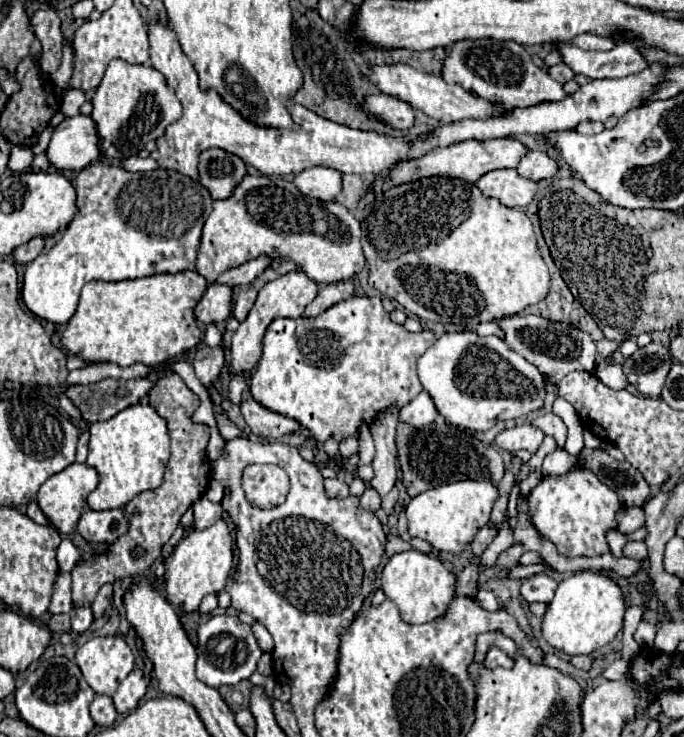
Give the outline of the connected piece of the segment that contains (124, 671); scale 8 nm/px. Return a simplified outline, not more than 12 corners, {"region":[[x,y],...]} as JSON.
{"region":[[99,635],[75,663],[99,695],[113,695],[135,667],[123,637]]}

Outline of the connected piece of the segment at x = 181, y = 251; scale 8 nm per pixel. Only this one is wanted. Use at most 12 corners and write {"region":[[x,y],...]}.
{"region":[[167,169],[79,171],[79,211],[25,269],[33,315],[81,287],[195,269],[213,203]]}

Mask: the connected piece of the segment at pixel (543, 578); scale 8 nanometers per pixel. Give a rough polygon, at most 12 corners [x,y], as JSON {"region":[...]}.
{"region":[[547,573],[523,581],[521,595],[527,603],[549,603],[557,581]]}

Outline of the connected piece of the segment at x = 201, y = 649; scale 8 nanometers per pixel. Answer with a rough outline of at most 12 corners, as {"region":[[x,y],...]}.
{"region":[[217,615],[197,645],[199,681],[237,685],[263,651],[249,625]]}

